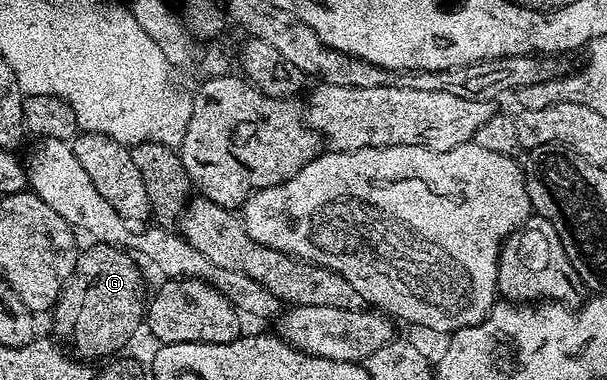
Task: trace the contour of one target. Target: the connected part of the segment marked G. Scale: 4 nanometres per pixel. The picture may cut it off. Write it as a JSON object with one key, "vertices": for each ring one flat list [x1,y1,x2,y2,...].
{"vertices":[[90,243,79,252,74,274,60,291,52,310,53,336,72,351,75,358,113,358,125,350,122,348,137,335,138,328,143,328,142,273,137,263,129,252,117,245]]}

